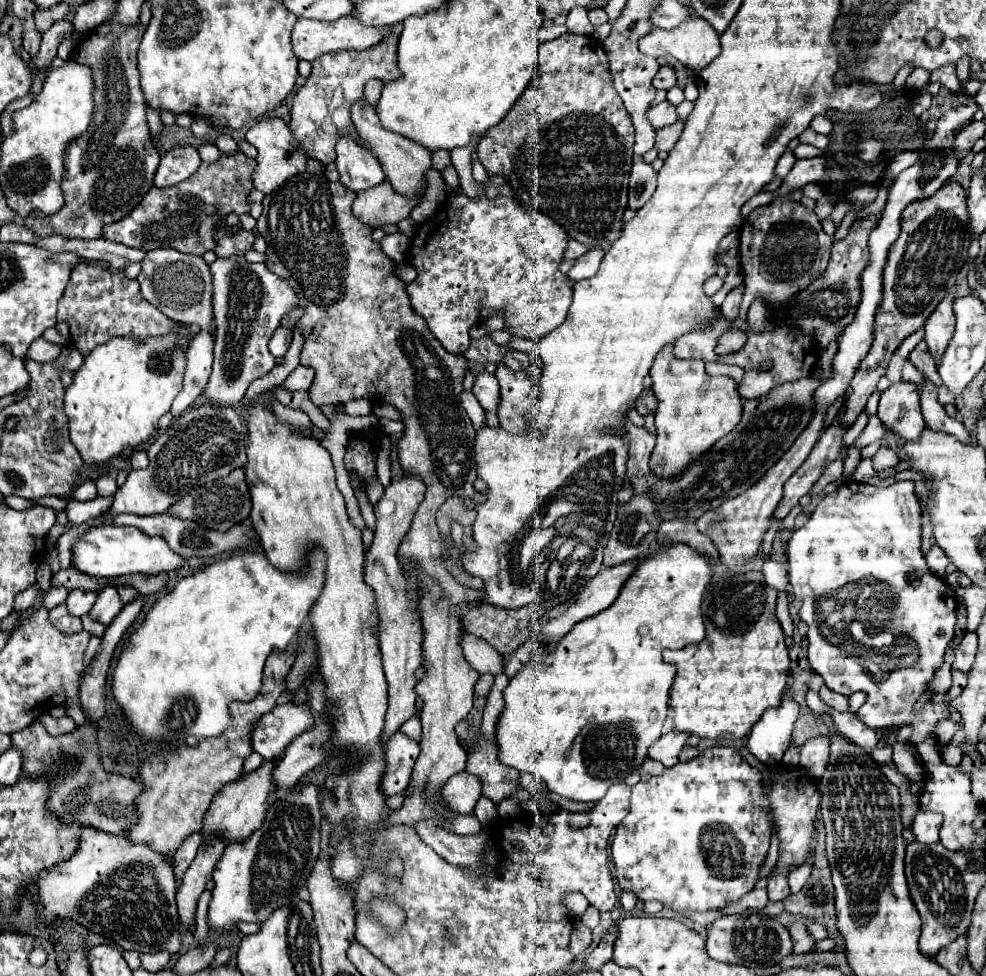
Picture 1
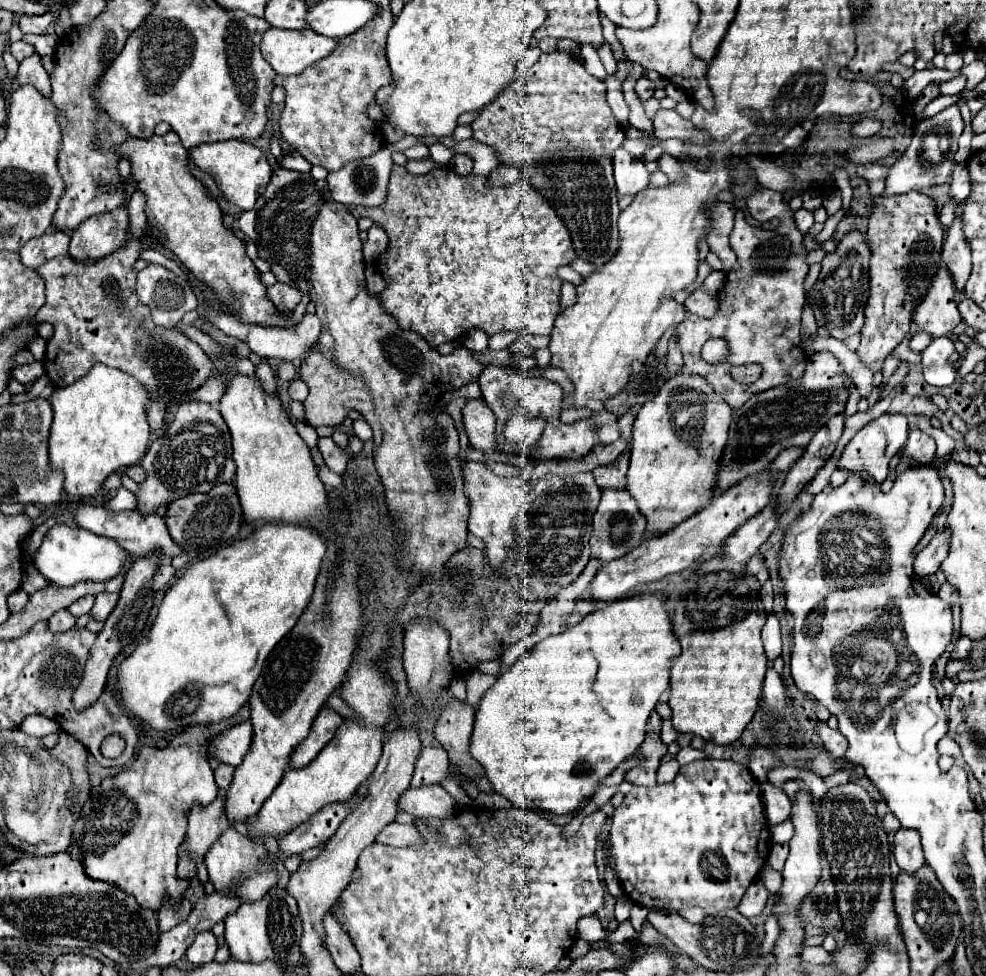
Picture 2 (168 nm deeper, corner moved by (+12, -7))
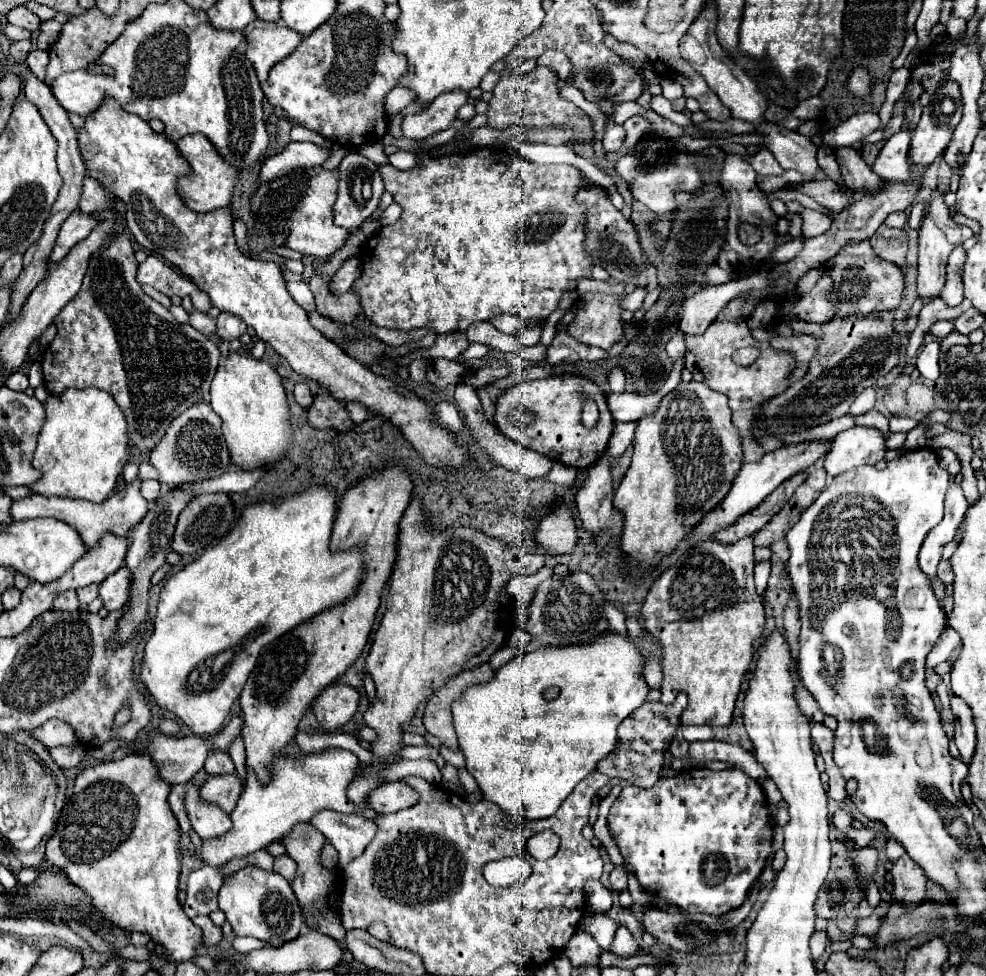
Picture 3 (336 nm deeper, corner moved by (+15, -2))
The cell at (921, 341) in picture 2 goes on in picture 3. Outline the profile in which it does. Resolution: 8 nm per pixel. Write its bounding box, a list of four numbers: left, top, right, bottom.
[930,320,956,338]

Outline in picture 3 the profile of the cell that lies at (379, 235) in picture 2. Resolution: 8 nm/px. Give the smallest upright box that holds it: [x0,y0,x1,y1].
[380,202,402,226]

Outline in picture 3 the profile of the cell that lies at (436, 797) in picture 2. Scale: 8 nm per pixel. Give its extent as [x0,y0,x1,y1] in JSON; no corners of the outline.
[366,782,418,814]

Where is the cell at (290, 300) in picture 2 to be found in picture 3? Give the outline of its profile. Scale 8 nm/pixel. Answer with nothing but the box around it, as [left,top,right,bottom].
[286,282,316,312]

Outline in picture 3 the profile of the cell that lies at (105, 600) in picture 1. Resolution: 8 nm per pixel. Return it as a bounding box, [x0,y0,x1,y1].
[100,566,132,612]

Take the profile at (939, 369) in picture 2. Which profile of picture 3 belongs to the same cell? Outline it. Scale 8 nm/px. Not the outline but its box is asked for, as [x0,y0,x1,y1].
[916,342,940,380]

